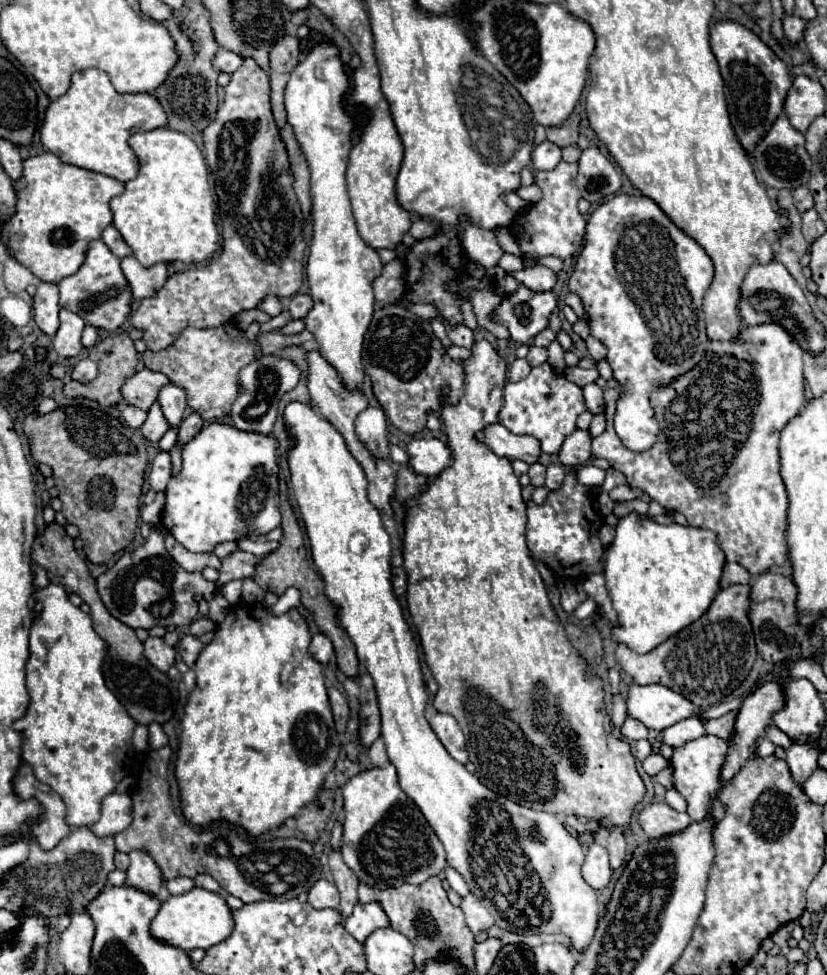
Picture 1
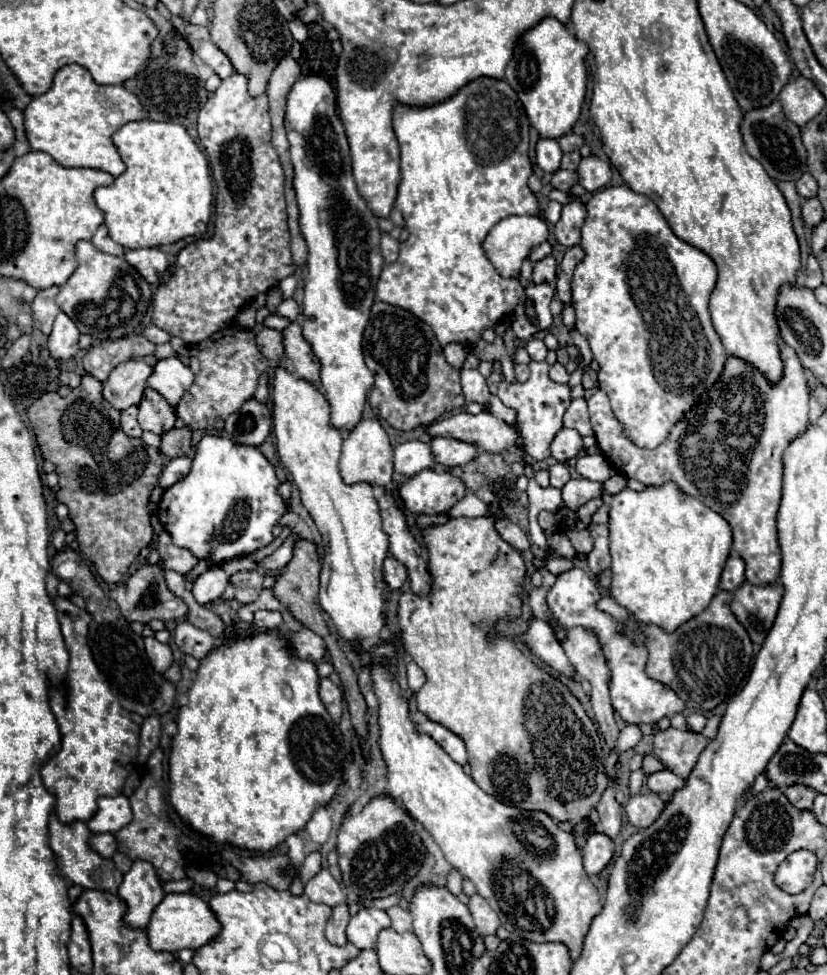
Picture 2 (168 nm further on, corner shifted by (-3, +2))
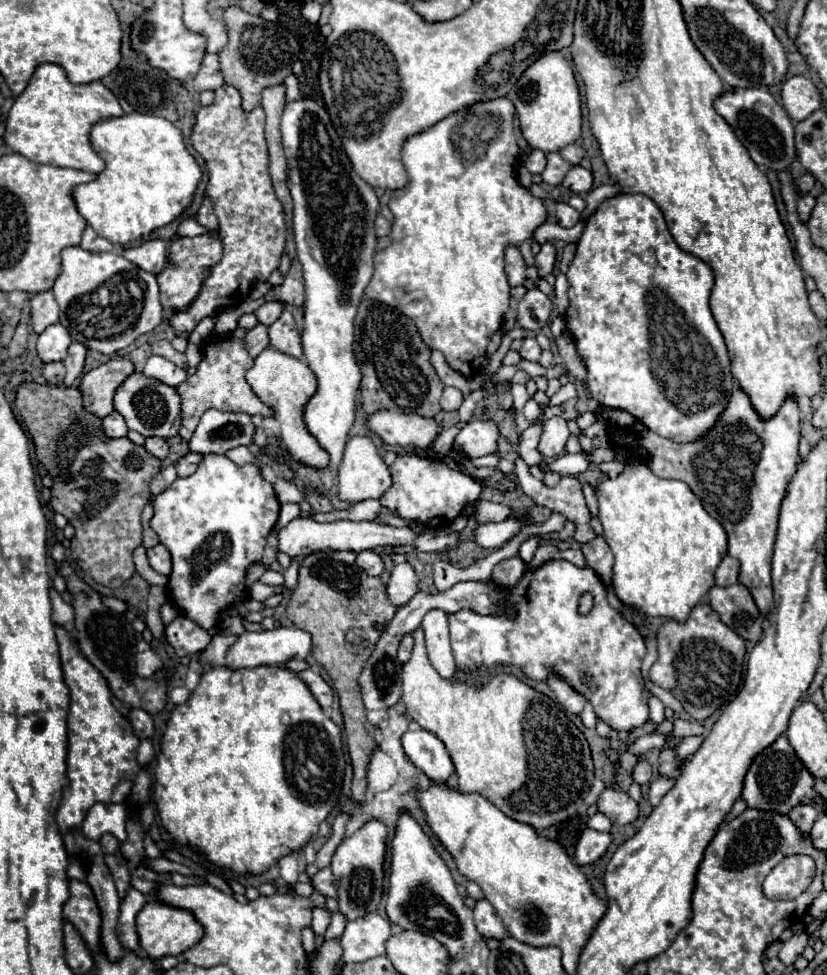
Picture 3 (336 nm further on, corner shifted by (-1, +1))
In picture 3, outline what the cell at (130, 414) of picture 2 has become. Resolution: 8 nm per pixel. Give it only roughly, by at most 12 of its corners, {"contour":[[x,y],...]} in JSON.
{"contour":[[116,411],[104,417],[104,433],[108,437],[126,437],[122,415]]}

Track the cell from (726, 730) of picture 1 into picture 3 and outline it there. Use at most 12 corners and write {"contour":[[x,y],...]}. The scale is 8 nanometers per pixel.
{"contour":[[674,719],[672,735],[684,739],[706,729],[698,723]]}

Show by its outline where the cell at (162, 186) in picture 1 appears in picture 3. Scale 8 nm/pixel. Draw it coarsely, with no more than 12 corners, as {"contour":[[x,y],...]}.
{"contour":[[96,121],[78,213],[118,245],[180,217],[202,177],[180,129]]}

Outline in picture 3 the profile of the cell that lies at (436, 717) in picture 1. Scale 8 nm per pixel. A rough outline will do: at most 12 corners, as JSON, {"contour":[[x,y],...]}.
{"contour":[[424,729],[406,731],[408,761],[436,785],[454,773],[444,743]]}

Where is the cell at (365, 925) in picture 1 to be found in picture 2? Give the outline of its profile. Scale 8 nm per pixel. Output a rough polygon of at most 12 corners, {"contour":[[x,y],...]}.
{"contour":[[362,908],[350,918],[348,940],[374,948],[390,916],[380,908]]}

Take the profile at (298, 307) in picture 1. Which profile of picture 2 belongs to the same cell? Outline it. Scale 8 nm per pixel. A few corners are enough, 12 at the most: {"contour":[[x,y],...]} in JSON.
{"contour":[[292,298],[282,300],[278,314],[298,320],[300,306]]}

